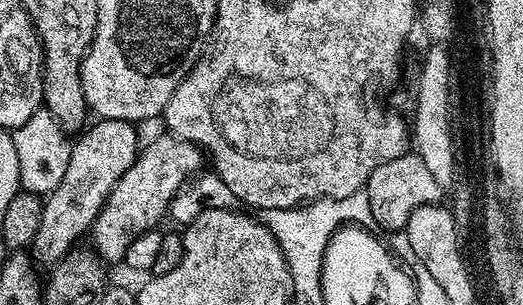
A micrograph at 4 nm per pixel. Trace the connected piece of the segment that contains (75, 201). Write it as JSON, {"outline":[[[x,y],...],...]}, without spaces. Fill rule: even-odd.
{"outline":[[[107,118],[95,121],[95,123],[94,127],[91,125],[89,128],[83,129],[75,137],[79,137],[78,139],[73,139],[68,168],[64,172],[64,180],[60,180],[60,184],[56,184],[56,188],[51,194],[45,195],[42,203],[42,223],[36,232],[32,246],[33,249],[38,249],[39,256],[44,261],[50,262],[49,264],[61,262],[67,254],[71,253],[73,246],[70,245],[85,230],[87,233],[93,227],[103,204],[106,203],[106,197],[110,195],[114,185],[124,176],[124,172],[128,172],[128,168],[132,168],[132,164],[137,160],[140,153],[139,127],[135,123],[125,122],[124,120],[108,120]]]}

